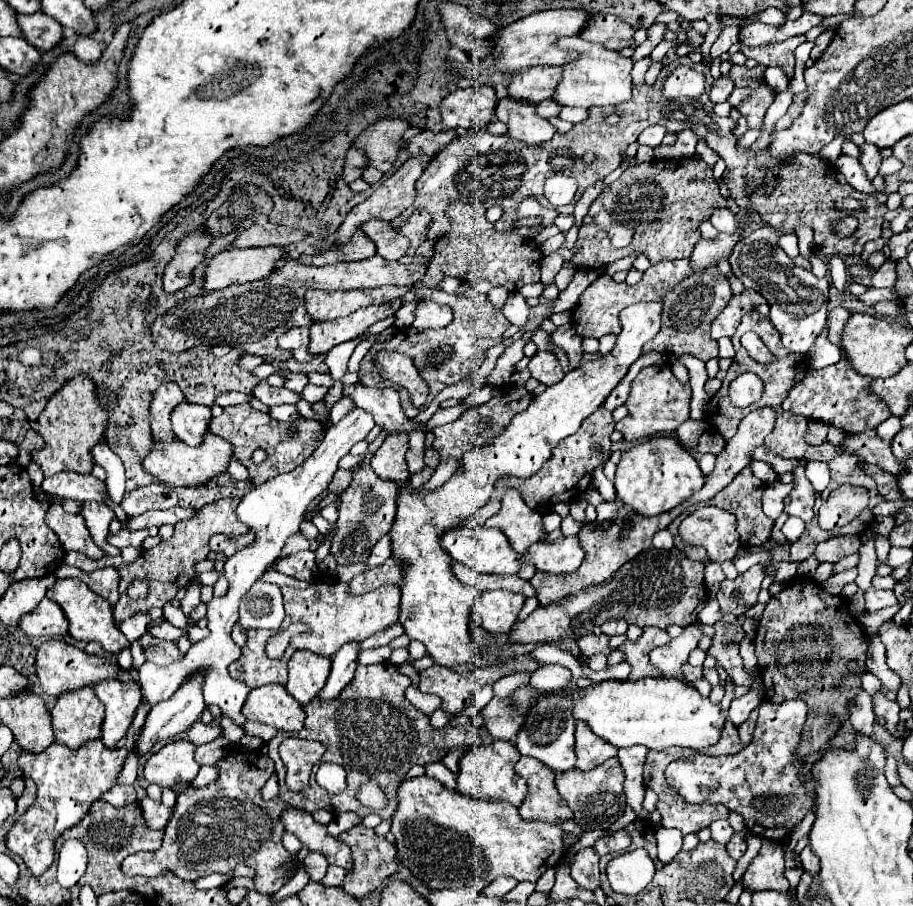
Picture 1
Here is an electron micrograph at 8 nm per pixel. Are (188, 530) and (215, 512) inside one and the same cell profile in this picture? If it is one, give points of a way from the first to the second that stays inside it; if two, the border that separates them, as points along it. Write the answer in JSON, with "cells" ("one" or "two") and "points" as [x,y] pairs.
{"cells":"one","points":[[204,528]]}

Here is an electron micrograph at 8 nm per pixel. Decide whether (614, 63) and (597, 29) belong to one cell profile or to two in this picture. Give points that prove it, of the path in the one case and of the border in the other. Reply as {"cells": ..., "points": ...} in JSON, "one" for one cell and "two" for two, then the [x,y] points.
{"cells":"two","points":[[581,36],[581,38],[585,39],[586,41],[603,45],[604,47],[606,47],[606,49],[611,49],[618,52]]}

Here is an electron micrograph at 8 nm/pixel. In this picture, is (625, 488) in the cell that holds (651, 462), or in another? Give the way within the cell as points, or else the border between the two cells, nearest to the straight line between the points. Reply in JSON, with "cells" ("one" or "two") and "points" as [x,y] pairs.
{"cells":"one","points":[[633,472]]}

